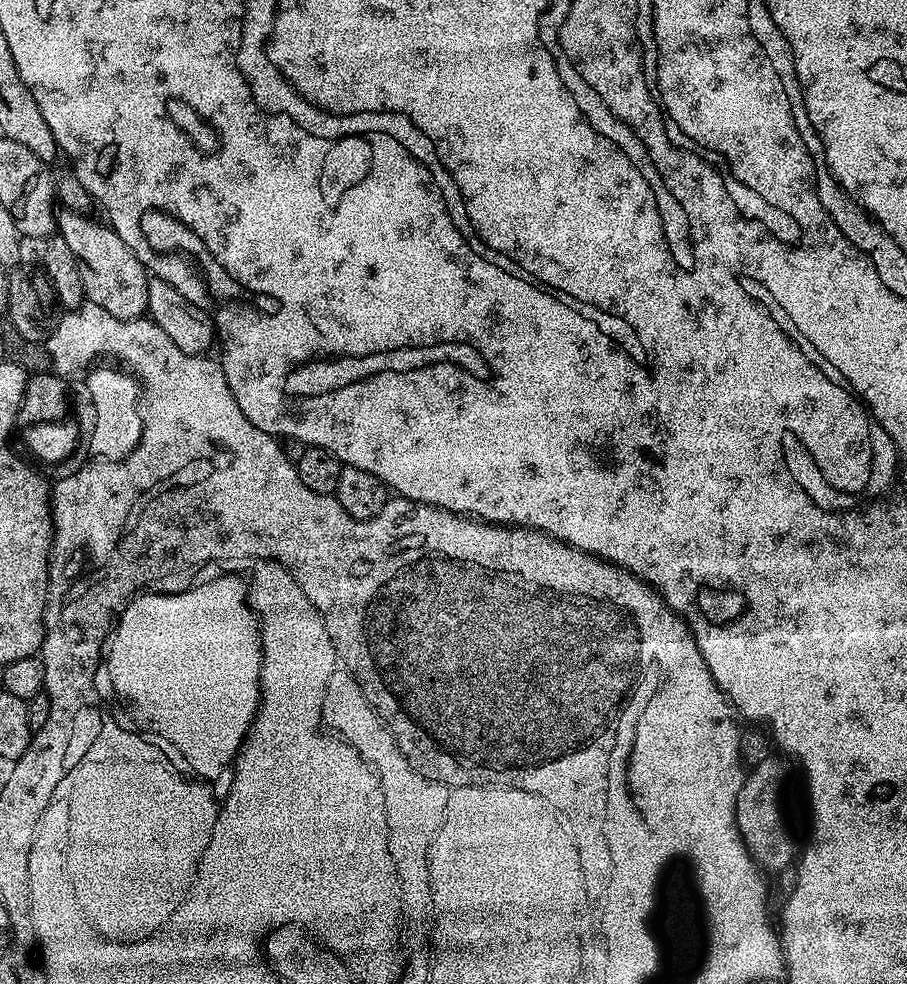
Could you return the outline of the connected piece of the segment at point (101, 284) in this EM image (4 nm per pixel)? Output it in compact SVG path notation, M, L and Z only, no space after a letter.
M60 210L55 213L55 231L66 238L70 254L78 262L78 274L82 274L82 286L87 303L100 304L102 310L123 320L141 319L148 311L149 273L142 263L118 238L118 234L107 223L91 220L91 215L82 212Z

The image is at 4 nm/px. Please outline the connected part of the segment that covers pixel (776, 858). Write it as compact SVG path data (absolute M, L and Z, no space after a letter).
M761 759L760 763L745 775L744 785L742 790L738 790L736 799L736 825L740 836L748 848L748 853L765 873L782 871L798 856L798 844L796 848L796 840L788 829L787 818L784 817L784 779L787 778L788 772L784 769L783 759L772 759Z

